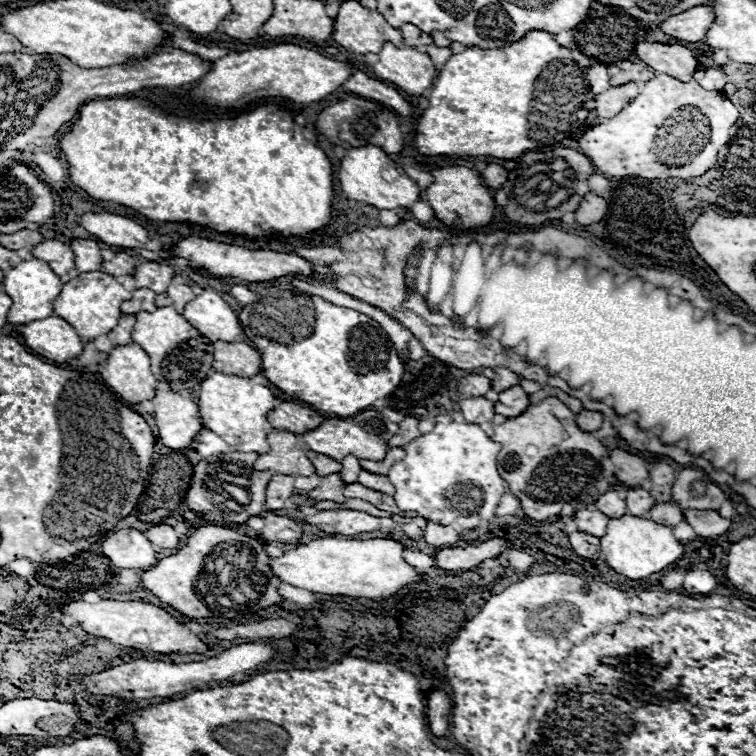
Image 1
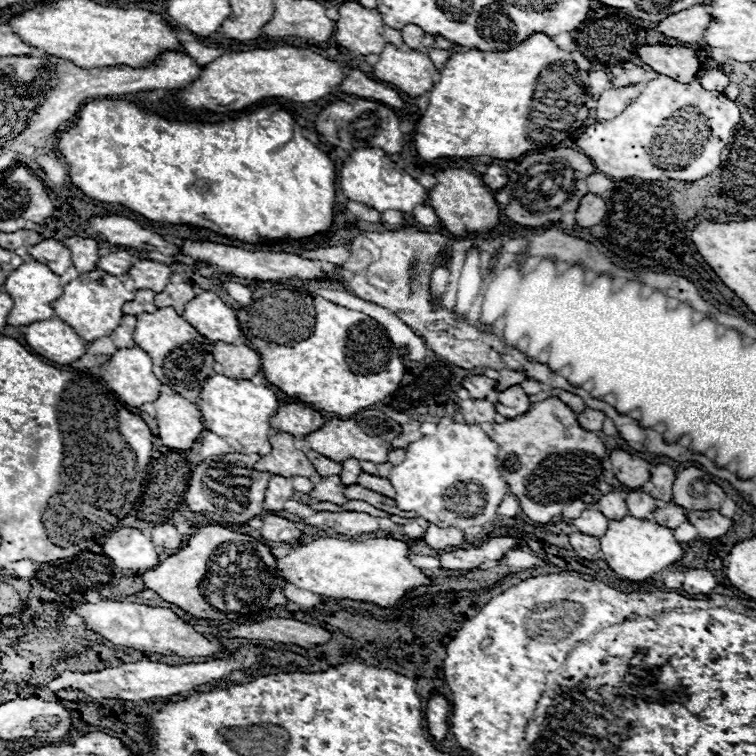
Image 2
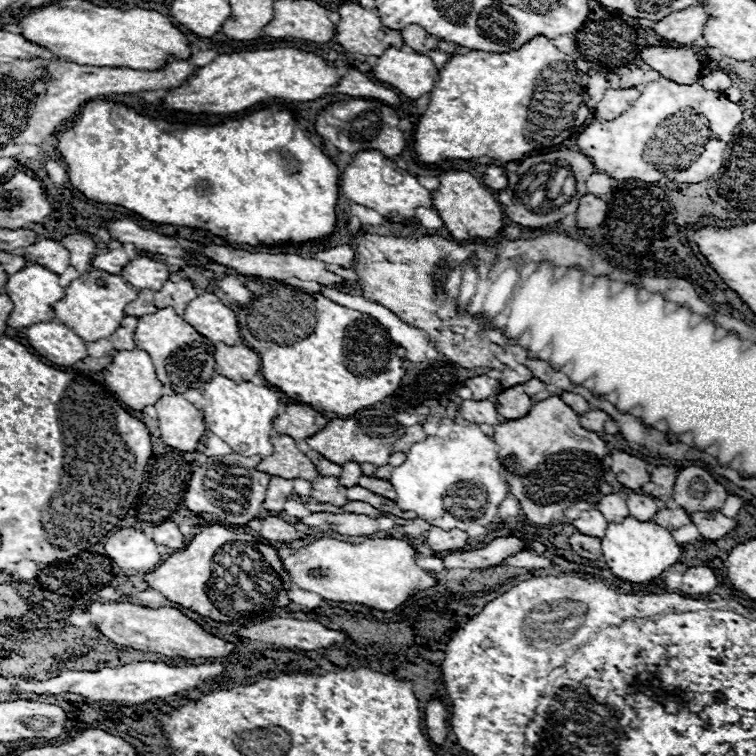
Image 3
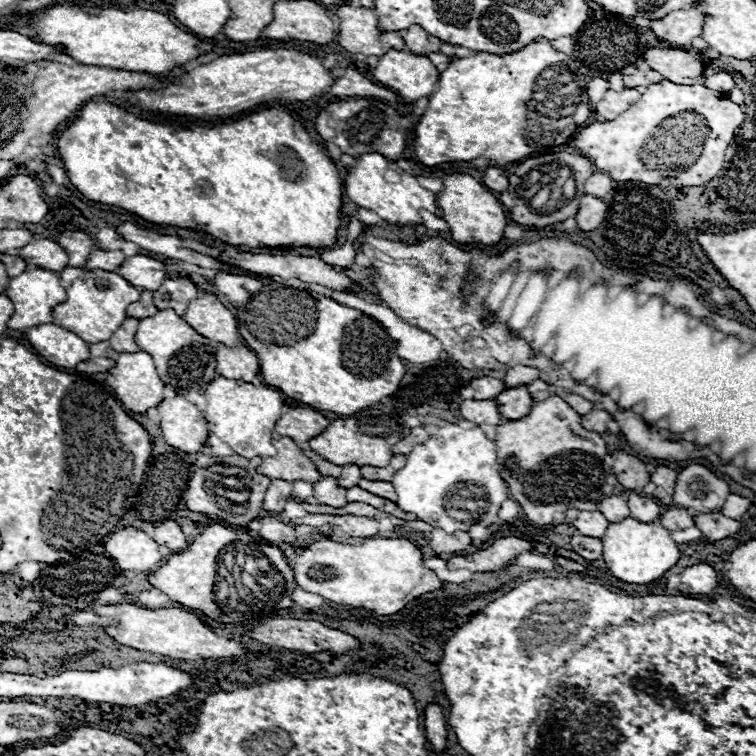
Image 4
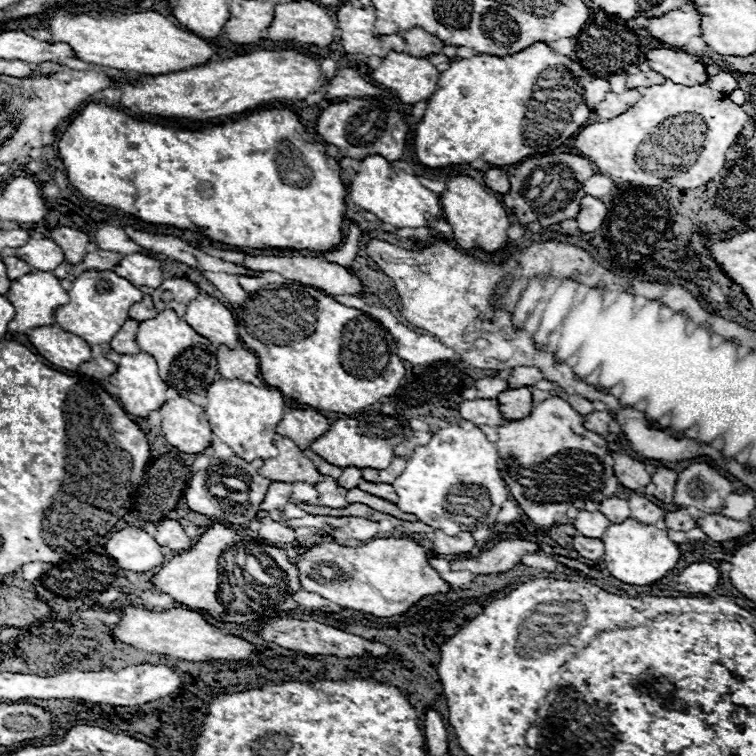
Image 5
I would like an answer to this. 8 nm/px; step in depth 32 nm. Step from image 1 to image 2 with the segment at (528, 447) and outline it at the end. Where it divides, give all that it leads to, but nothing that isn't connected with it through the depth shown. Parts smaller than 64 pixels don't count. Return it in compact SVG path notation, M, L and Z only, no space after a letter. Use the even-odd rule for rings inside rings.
M546 398L538 404L532 404L526 414L518 418L508 418L504 424L494 424L494 442L498 442L498 462L500 462L500 476L508 482L510 492L520 500L520 506L524 514L540 524L548 524L552 520L560 520L560 506L568 504L572 500L582 500L586 504L594 504L602 492L598 490L598 484L602 478L602 460L608 456L606 446L602 440L586 432L578 426L576 414L558 398Z

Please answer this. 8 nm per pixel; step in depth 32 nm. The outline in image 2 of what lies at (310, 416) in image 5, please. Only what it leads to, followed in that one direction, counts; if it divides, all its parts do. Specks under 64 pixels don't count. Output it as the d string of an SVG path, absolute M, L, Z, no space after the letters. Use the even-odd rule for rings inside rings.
M280 404L276 416L272 416L272 428L302 438L324 424L324 416L304 404Z

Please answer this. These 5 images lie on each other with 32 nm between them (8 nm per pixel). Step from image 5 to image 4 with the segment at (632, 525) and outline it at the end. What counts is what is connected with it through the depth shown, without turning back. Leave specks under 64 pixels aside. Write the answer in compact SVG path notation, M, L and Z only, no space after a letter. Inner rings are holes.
M626 518L618 524L610 524L606 534L602 536L602 544L604 544L602 558L610 568L610 572L622 582L630 582L630 584L648 584L660 578L680 558L680 550L666 528L654 522L652 524L638 522L634 518Z

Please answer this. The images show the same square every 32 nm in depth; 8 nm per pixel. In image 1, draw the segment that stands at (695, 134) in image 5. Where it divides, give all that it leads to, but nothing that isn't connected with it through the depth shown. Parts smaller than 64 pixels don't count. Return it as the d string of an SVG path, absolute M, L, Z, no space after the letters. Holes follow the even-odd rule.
M656 74L652 80L648 80L644 84L644 88L640 90L640 94L618 114L614 116L612 120L606 120L604 124L596 124L592 128L588 128L588 132L578 140L578 146L580 146L580 152L584 156L590 158L590 162L606 176L614 176L614 178L620 178L620 176L642 176L642 178L660 178L662 174L666 176L676 176L676 178L698 178L702 176L708 168L712 168L716 164L716 154L718 154L718 148L722 148L726 142L728 142L728 134L730 134L730 128L732 124L738 120L738 110L734 108L734 104L730 104L726 98L722 98L716 90L708 92L704 88L698 86L698 82L690 80L690 82L680 82L678 78L672 78L668 74Z

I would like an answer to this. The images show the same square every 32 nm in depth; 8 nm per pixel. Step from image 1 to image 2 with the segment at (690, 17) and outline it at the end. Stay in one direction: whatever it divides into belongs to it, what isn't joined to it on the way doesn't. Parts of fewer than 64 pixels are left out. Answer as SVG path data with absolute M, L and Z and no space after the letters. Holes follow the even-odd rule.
M692 6L688 10L668 16L666 20L662 20L656 26L656 30L668 38L676 38L680 42L698 42L698 40L702 40L704 30L708 28L710 20L712 20L712 16L706 12L704 6Z

